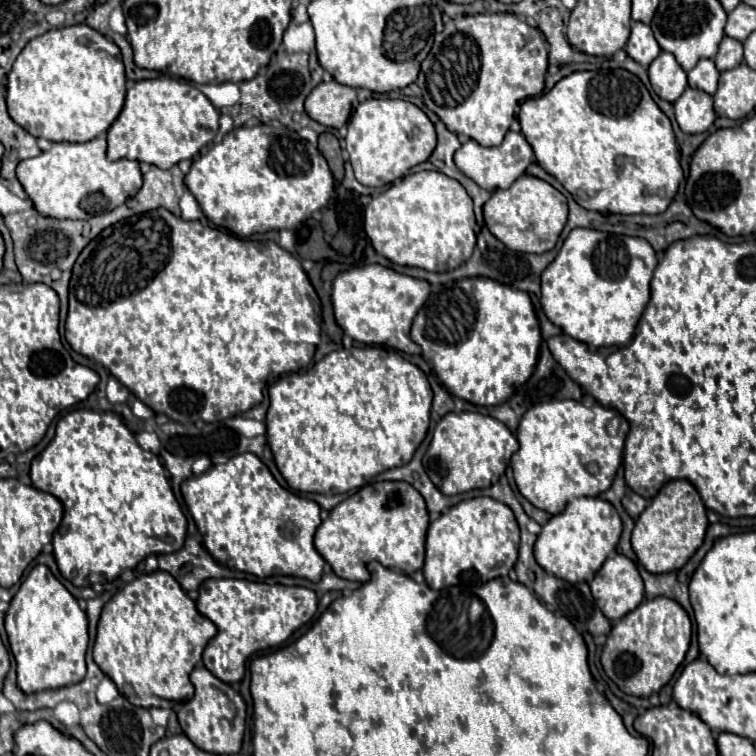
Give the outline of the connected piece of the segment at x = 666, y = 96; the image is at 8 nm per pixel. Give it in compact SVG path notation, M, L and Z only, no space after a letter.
M660 52L658 58L648 68L650 84L654 92L668 102L676 102L678 96L686 90L686 72L676 62L676 58L670 52Z

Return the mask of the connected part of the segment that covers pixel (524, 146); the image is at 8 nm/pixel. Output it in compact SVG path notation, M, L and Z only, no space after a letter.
M508 132L504 136L504 142L494 148L484 148L474 140L468 140L454 154L454 162L458 164L460 172L464 176L472 178L480 188L486 188L490 192L498 190L498 188L508 188L516 178L520 178L526 172L526 168L530 166L532 160L534 160L534 154L532 154L530 144L526 142L526 138L522 134L516 134L516 132Z

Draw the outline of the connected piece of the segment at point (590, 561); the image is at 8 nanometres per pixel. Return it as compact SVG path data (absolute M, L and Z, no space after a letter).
M594 496L572 498L564 512L552 516L536 538L534 558L550 574L568 582L592 582L604 560L614 554L622 534L622 520L616 508Z

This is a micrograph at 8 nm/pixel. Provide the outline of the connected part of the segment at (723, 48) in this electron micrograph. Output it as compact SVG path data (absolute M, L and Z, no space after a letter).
M726 36L718 48L718 54L714 56L716 68L724 72L730 68L736 68L740 62L742 62L742 42Z

